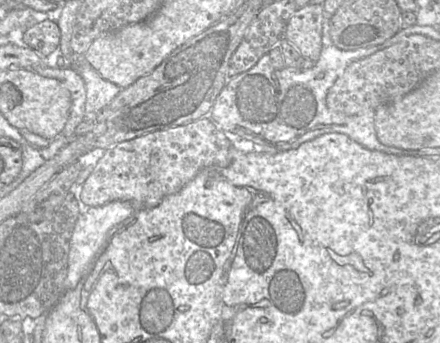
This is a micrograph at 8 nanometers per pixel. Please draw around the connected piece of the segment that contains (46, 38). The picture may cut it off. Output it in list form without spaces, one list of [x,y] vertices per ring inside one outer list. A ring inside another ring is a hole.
[[[44,20],[23,34],[25,46],[38,53],[42,58],[48,57],[60,43],[60,30],[56,23]]]

